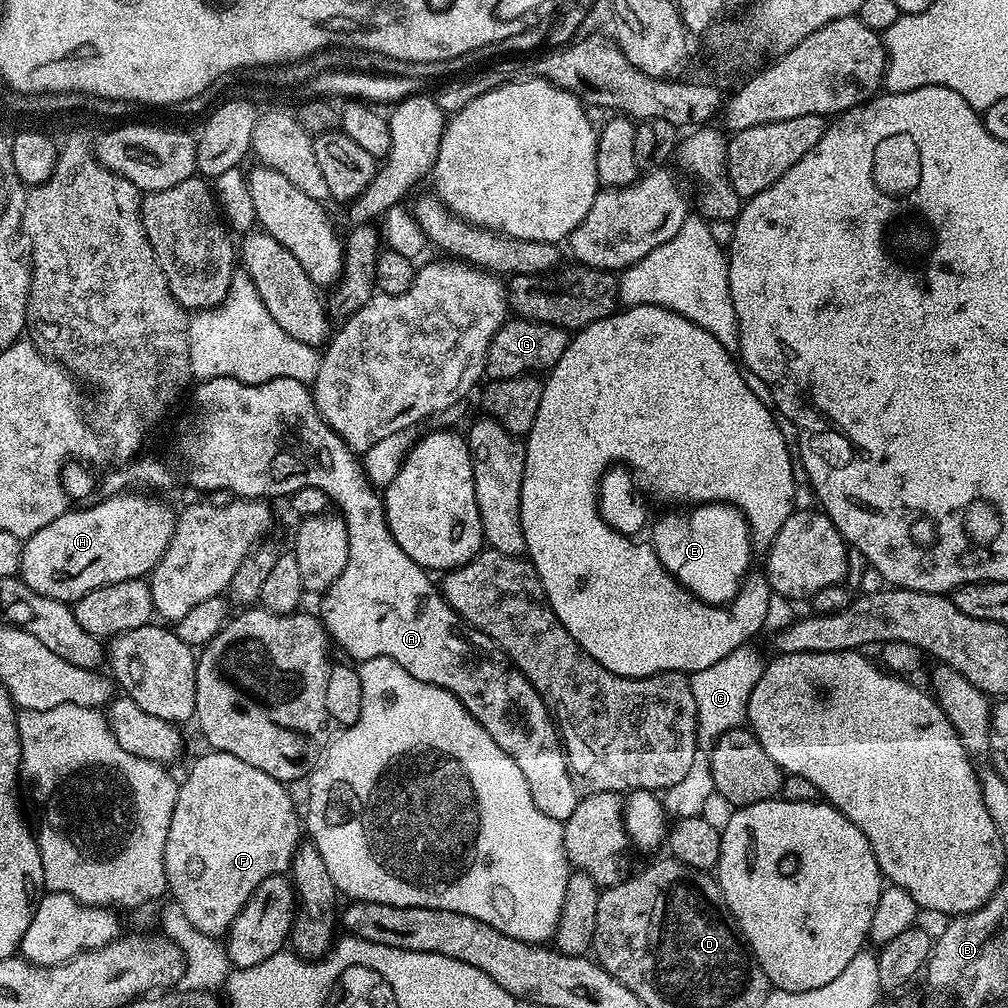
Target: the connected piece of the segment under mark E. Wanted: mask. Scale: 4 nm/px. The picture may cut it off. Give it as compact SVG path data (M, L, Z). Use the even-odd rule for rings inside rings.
M696 504L689 512L668 512L652 532L651 547L667 572L672 573L692 595L706 604L726 604L736 597L745 579L744 563L748 560L750 533L748 521L731 504Z

